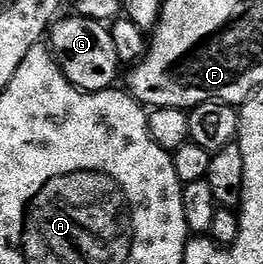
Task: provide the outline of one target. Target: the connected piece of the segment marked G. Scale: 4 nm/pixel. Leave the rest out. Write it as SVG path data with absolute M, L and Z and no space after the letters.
M77 16L59 17L48 31L48 45L64 76L77 90L95 94L109 90L117 83L114 81L118 78L120 63L110 31L103 23Z

